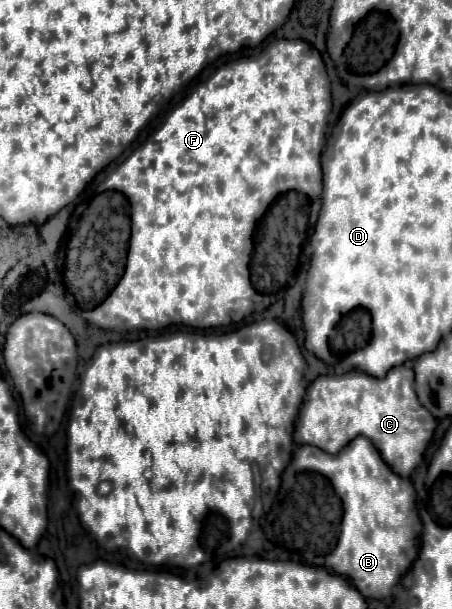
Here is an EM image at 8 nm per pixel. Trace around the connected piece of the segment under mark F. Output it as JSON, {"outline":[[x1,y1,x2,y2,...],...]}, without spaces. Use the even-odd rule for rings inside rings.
{"outline":[[275,40,256,56,242,57,220,67,215,76,199,84,193,94,171,112,155,137,141,144,121,164,101,171,95,188,103,194,89,202,77,232,69,240,65,260,65,280,69,280,69,290,77,306,81,310,93,308,83,312,89,324,117,332,161,330,177,324,207,330,241,322,245,316,271,306,271,298,267,296,279,298,285,292,285,306,291,304,289,326,301,334,299,300,307,260,297,262,297,258,307,232,309,200,315,202,321,196,321,150,327,116,331,112,329,80,323,68,323,60,311,44,303,40],[295,270,299,272,299,286,291,292]]}

